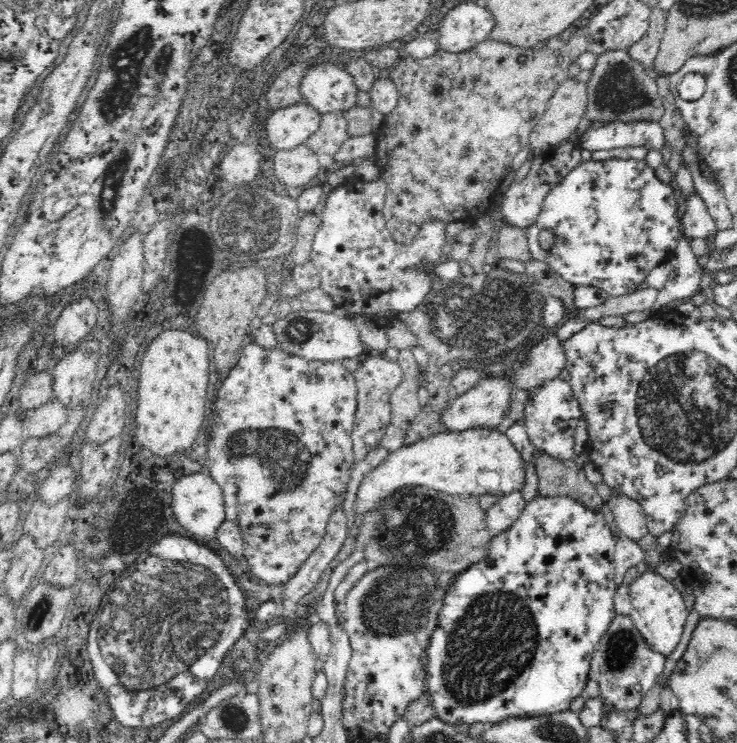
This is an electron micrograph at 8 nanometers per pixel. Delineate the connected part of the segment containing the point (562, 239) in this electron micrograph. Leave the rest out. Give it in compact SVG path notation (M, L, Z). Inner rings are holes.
M608 159L602 162L595 160L582 161L576 168L572 169L560 182L548 191L545 196L542 210L538 215L535 224L532 227L525 229L527 244L529 251L534 260L542 260L546 262L558 276L561 276L566 282L570 282L576 286L593 286L604 290L609 296L620 296L630 294L636 291L639 287L643 287L648 276L648 272L656 268L659 264L670 260L673 256L674 249L678 246L678 241L684 237L684 233L680 232L682 218L682 206L679 203L677 194L674 194L674 189L667 184L664 184L656 175L655 170L652 169L645 160L634 159ZM543 229L550 229L554 232L555 244L549 250L544 250L538 244L538 237Z

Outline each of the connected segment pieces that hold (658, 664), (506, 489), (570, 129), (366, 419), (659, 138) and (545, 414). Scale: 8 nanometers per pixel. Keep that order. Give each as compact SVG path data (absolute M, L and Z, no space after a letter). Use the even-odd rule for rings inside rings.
M616 615L604 632L592 655L589 679L596 680L599 694L612 707L622 712L638 708L646 692L656 684L666 666L666 657L648 647L644 637L629 616Z
M471 429L456 433L439 433L426 438L426 440L406 444L403 448L390 453L388 458L377 468L362 477L358 488L356 502L354 503L355 517L359 524L359 517L366 511L371 511L380 506L390 494L394 494L408 486L426 486L444 494L465 497L480 497L482 495L504 496L515 491L520 491L526 481L524 460L520 452L511 444L505 434L500 434L494 429Z
M575 78L565 81L548 101L547 109L541 120L536 123L530 134L530 142L526 144L530 149L543 150L559 146L563 142L572 141L582 116L587 107L587 84L578 82Z
M368 352L366 357L361 359L361 363L354 370L353 375L356 380L358 406L355 412L352 441L354 459L355 463L357 463L362 461L371 450L381 446L385 429L391 423L390 396L402 382L404 371L397 361Z
M610 122L602 126L586 129L580 136L578 145L582 150L598 152L628 146L643 146L648 151L664 150L665 134L658 122Z
M555 378L544 383L532 394L531 398L525 402L525 430L531 444L535 449L548 454L551 458L555 460L568 460L574 459L577 454L574 451L574 446L576 446L576 428L578 422L582 417L582 411L580 408L580 403L577 401L575 394L572 392L571 384L560 378Z

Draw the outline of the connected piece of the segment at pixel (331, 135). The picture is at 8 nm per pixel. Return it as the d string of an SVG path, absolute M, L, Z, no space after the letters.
M343 112L321 114L318 130L311 134L304 143L319 154L334 156L340 145L350 137L347 130L347 120Z

